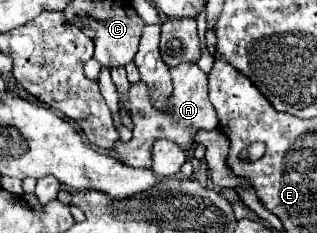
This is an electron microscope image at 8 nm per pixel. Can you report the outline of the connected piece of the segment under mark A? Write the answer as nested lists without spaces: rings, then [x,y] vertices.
[[[182,63],[170,69],[172,75],[172,95],[166,101],[164,109],[156,109],[150,101],[150,89],[144,81],[132,83],[126,97],[120,97],[120,105],[128,111],[132,123],[134,123],[134,135],[130,143],[116,141],[112,151],[118,155],[118,159],[130,167],[152,167],[152,145],[158,139],[174,141],[180,149],[190,149],[194,145],[194,135],[198,131],[212,131],[218,129],[218,117],[216,111],[208,99],[208,79],[206,73],[198,65]]]

